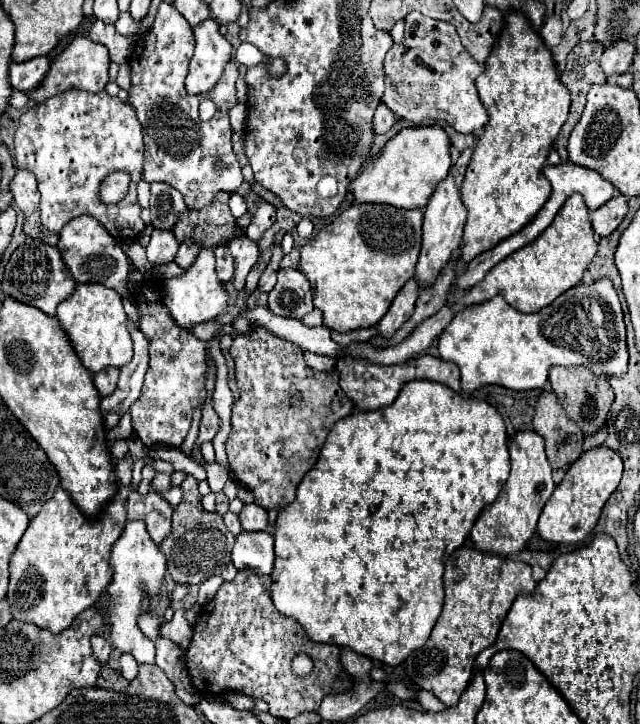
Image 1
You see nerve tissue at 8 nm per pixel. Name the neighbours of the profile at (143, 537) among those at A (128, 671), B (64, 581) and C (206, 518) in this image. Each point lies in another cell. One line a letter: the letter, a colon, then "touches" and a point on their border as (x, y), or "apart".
A: touches (132, 655)
B: touches (110, 557)
C: touches (164, 556)

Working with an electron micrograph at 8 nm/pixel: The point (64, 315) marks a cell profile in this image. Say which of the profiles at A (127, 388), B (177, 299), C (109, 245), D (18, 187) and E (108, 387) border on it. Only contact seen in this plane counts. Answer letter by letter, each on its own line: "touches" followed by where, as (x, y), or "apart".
A: touches (132, 342)
B: apart
C: touches (103, 285)
D: apart
E: touches (105, 368)

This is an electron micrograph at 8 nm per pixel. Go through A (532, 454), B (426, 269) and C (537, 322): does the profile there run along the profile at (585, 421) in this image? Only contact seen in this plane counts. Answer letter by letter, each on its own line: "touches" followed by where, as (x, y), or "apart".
A: apart
B: apart
C: touches (576, 365)

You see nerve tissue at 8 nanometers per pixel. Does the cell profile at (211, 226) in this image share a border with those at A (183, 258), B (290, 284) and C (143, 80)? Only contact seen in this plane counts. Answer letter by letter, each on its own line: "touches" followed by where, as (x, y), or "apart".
A: touches (192, 241)
B: apart
C: touches (210, 201)

